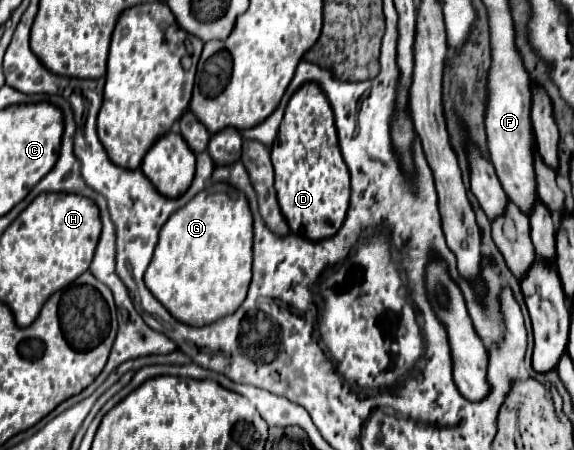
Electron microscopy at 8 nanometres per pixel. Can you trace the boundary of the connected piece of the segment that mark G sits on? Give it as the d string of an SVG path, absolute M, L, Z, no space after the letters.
M212 183L190 199L160 229L144 281L150 293L182 323L210 325L234 313L252 277L252 213L246 195L228 183Z

